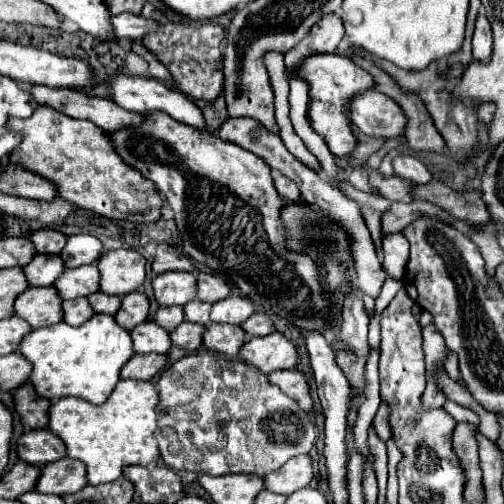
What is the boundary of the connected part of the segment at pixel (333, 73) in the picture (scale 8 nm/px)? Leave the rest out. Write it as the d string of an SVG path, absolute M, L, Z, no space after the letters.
M312 54L310 58L306 58L306 62L302 62L302 66L298 66L298 70L294 70L294 74L298 74L298 78L304 78L304 82L310 86L310 106L308 106L310 126L316 130L316 134L324 138L334 156L340 158L348 156L356 148L356 138L352 134L350 120L344 108L356 92L372 86L370 74L360 66L356 66L348 56L340 54Z

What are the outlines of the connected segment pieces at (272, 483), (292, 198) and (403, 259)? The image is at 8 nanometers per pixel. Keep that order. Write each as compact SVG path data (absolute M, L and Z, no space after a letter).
M310 454L294 456L280 470L264 476L268 490L286 496L292 494L294 490L306 488L312 482L312 478L314 478L314 468L312 468Z
M274 172L274 184L276 184L276 190L278 194L286 200L286 202L300 202L300 192L298 192L298 186L294 182L290 182L286 176L278 176L278 172Z
M396 232L396 234L386 234L384 236L384 270L402 280L404 278L404 272L406 272L406 262L408 262L408 240L402 236L402 232Z

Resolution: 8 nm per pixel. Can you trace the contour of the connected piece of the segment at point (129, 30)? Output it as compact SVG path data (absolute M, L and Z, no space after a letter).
M120 14L120 16L112 16L110 24L114 28L114 34L118 38L130 38L130 40L140 40L144 38L148 32L156 30L158 26L154 22L144 20L142 16L136 14Z

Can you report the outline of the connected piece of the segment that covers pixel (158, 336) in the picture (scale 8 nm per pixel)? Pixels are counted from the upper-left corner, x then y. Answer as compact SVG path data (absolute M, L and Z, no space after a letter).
M148 320L138 324L132 332L132 340L134 340L134 352L136 354L148 354L148 352L158 352L158 354L168 354L168 350L172 348L170 342L170 332L164 330L162 326L158 326L156 322Z

